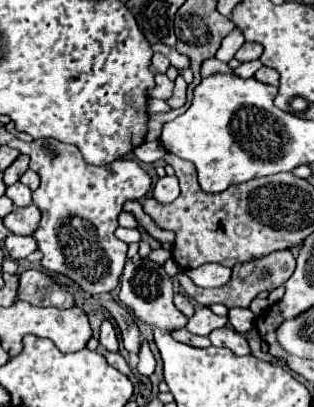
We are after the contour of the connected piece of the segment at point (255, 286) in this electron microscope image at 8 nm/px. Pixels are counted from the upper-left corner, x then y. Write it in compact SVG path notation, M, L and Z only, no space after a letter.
M283 249L283 251L273 251L265 257L261 257L259 261L247 261L247 263L241 263L241 265L235 265L233 267L233 277L227 285L223 287L217 287L217 289L201 289L197 287L185 273L179 273L179 283L181 287L185 289L185 293L189 297L193 297L199 305L213 305L213 303L221 303L225 305L227 309L231 307L249 307L249 303L261 293L261 291L271 291L279 285L283 285L291 275L293 275L293 269L295 269L295 257L291 255L289 249Z

